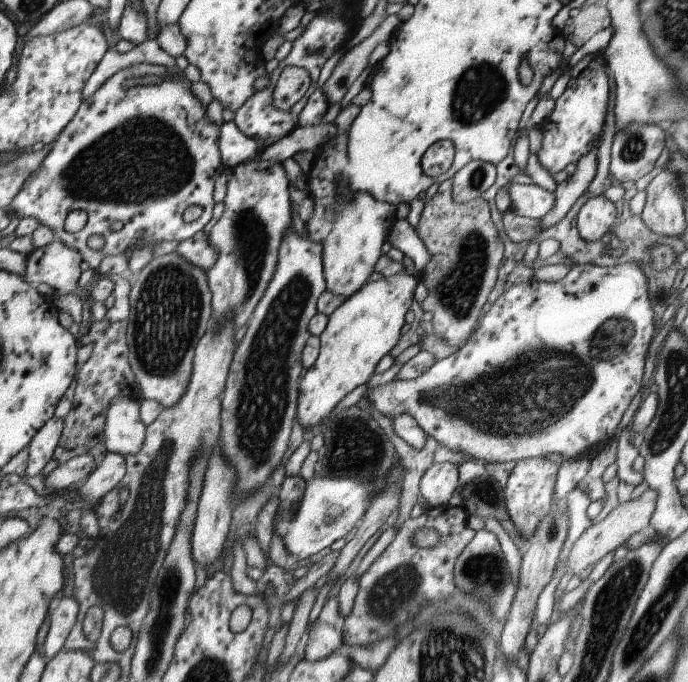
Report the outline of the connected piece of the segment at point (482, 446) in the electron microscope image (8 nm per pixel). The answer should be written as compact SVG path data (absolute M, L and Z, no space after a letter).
M625 262L625 264L608 267L578 264L570 268L567 274L556 283L531 281L527 284L514 284L509 288L504 288L501 296L493 302L493 305L481 318L479 326L469 340L456 352L435 361L435 364L427 372L417 378L393 379L382 385L378 382L377 386L366 388L365 399L370 410L375 409L389 418L395 418L399 414L409 414L421 430L432 436L433 440L453 452L462 452L466 458L482 463L504 463L505 461L514 463L516 460L529 457L544 457L545 454L559 454L561 462L577 459L585 455L585 452L589 452L591 448L604 447L609 440L613 440L625 409L641 387L645 356L654 329L653 309L649 304L647 284L645 284L645 276L641 272L639 262Z

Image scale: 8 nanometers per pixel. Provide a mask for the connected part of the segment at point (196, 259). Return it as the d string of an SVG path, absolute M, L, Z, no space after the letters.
M223 201L214 203L211 209L211 218L209 218L207 224L196 235L179 242L177 248L175 248L175 252L179 256L183 256L189 264L193 264L193 266L197 266L203 271L209 270L217 260L217 250L207 242L207 234L221 216L222 211Z

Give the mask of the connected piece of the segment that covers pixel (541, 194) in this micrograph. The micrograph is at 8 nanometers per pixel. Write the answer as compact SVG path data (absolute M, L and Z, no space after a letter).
M510 183L507 189L510 210L515 216L539 220L555 204L554 192L547 192L532 184Z

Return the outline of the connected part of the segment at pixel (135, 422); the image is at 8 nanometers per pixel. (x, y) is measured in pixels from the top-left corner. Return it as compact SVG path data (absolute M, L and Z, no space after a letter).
M131 398L111 400L105 412L103 442L109 452L132 455L145 440L145 426L139 418L139 402Z

